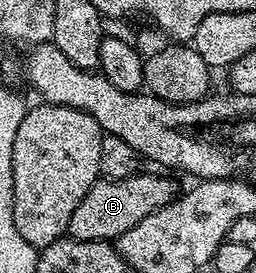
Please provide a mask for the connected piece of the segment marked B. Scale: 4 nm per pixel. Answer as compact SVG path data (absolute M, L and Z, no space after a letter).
M147 171L117 181L97 179L90 187L90 191L86 191L86 199L82 199L74 215L70 215L67 236L79 241L115 242L117 237L130 231L134 223L169 205L177 193L178 188L176 189L175 183L170 178L159 177L158 174L147 173Z

